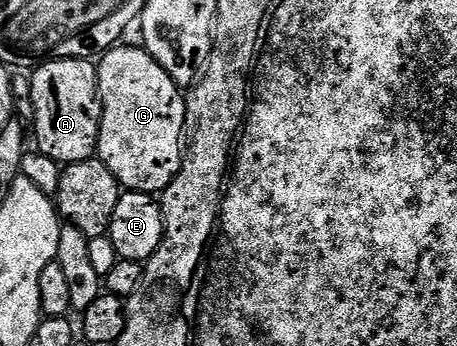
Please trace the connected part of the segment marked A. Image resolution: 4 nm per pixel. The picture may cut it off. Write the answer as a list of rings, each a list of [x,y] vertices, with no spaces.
[[[59,57],[43,61],[29,74],[32,83],[34,120],[32,133],[38,136],[37,152],[65,167],[91,160],[98,152],[102,100],[98,98],[98,66],[80,57]]]

